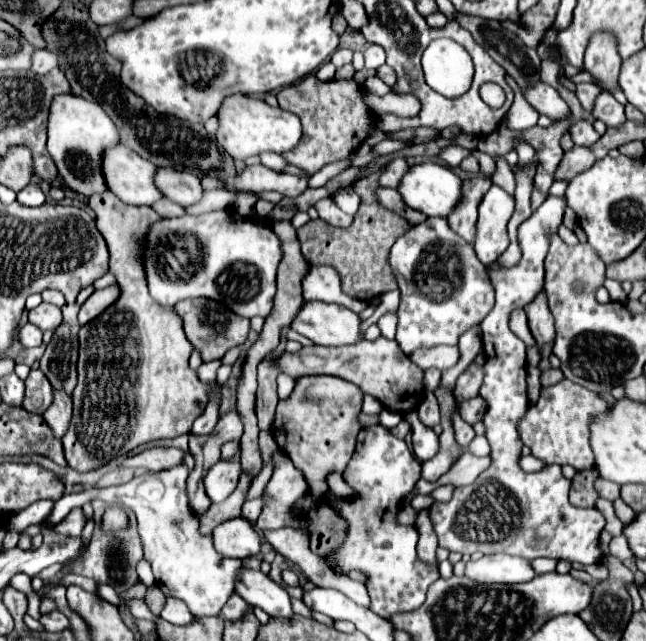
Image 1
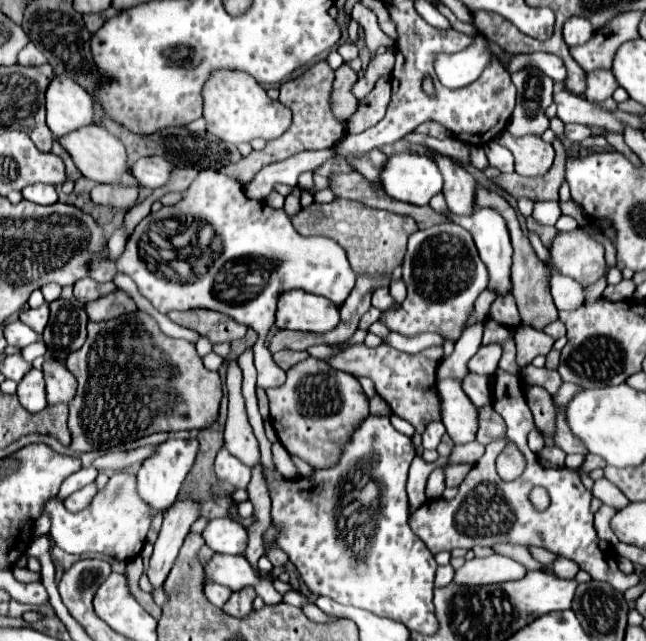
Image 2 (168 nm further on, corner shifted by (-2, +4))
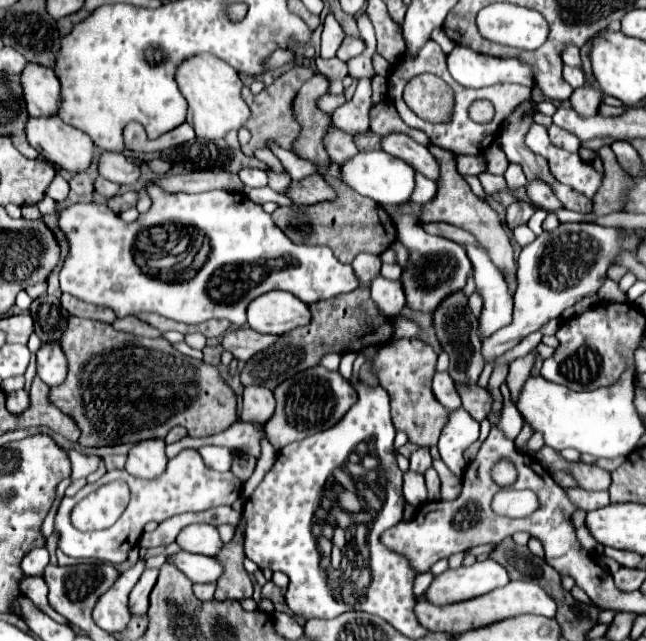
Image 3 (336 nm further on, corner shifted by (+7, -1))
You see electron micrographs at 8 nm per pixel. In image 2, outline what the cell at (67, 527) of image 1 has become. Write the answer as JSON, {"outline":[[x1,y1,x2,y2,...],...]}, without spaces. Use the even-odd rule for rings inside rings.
{"outline":[[92,481,90,485,86,485,86,487,82,487,82,489,78,489,76,493,72,493,66,501,64,501,64,507,68,509,68,511,82,511,90,501,92,501,92,497,94,497,94,491,98,491,96,489,96,483]]}

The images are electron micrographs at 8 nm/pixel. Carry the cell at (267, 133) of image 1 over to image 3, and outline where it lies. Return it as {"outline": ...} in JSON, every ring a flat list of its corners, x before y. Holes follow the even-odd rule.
{"outline":[[201,54,197,58,183,62,177,70,177,84,181,94,189,102,187,124,193,126,199,138,205,138,205,140,225,138,227,132,243,128,243,124,249,120,249,106,241,98,243,82,239,74,217,56]]}

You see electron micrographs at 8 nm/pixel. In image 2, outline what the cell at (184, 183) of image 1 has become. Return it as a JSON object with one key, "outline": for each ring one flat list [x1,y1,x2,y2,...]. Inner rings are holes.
{"outline":[[142,157,132,167,130,173,142,187,162,187,172,171,172,163,168,163,164,157]]}

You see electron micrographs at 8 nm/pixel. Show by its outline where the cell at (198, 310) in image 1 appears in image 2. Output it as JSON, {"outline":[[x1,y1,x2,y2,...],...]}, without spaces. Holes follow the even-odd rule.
{"outline":[[194,309,186,313,170,311,168,317,188,329,194,329,200,335,206,335,212,343,242,339,246,331,244,325,236,323,232,317,226,317,222,313,214,313,208,309]]}

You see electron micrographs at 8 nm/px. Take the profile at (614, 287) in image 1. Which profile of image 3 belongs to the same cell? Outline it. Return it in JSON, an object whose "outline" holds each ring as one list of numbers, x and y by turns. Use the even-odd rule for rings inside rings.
{"outline":[[605,280,603,286,599,288,599,300,607,300,607,302,623,302,625,300,625,294,619,290,617,282,613,280]]}

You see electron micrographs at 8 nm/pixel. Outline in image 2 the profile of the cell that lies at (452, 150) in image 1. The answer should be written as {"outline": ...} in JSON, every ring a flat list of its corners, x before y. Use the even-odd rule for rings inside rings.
{"outline":[[470,147,470,155,472,155,472,165,480,171,484,171,488,167,488,159,484,155,482,147]]}

